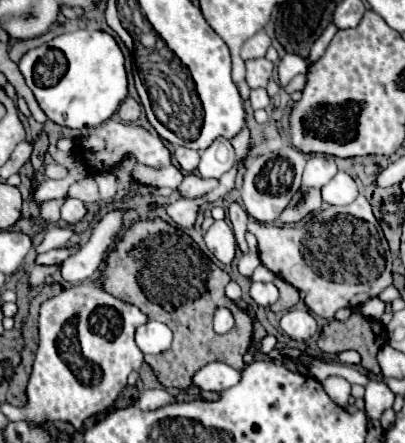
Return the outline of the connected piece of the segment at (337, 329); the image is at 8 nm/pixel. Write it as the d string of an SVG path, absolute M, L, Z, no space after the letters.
M352 313L346 321L330 321L318 337L318 347L330 355L354 349L362 355L362 367L370 375L380 375L376 353L384 345L384 337L384 325Z

